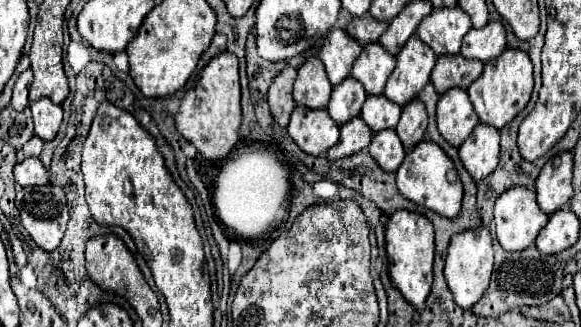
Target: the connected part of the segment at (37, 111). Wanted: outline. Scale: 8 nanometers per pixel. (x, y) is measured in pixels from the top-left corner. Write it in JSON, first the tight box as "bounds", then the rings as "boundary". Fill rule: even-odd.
{"bounds":[31,98,63,140],"boundary":[[[41,98],[37,102],[31,102],[31,112],[33,112],[33,124],[35,124],[35,134],[41,140],[53,140],[61,118],[63,118],[63,110],[59,104],[53,104],[47,98]]]}

